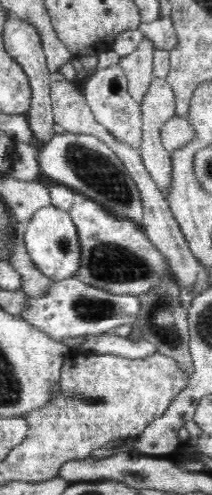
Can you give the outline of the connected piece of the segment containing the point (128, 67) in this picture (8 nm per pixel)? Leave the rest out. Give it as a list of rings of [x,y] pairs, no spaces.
[[[143,38],[141,45],[131,55],[120,58],[118,63],[128,81],[127,92],[139,103],[153,81],[152,65],[155,50],[153,42],[149,38]]]

